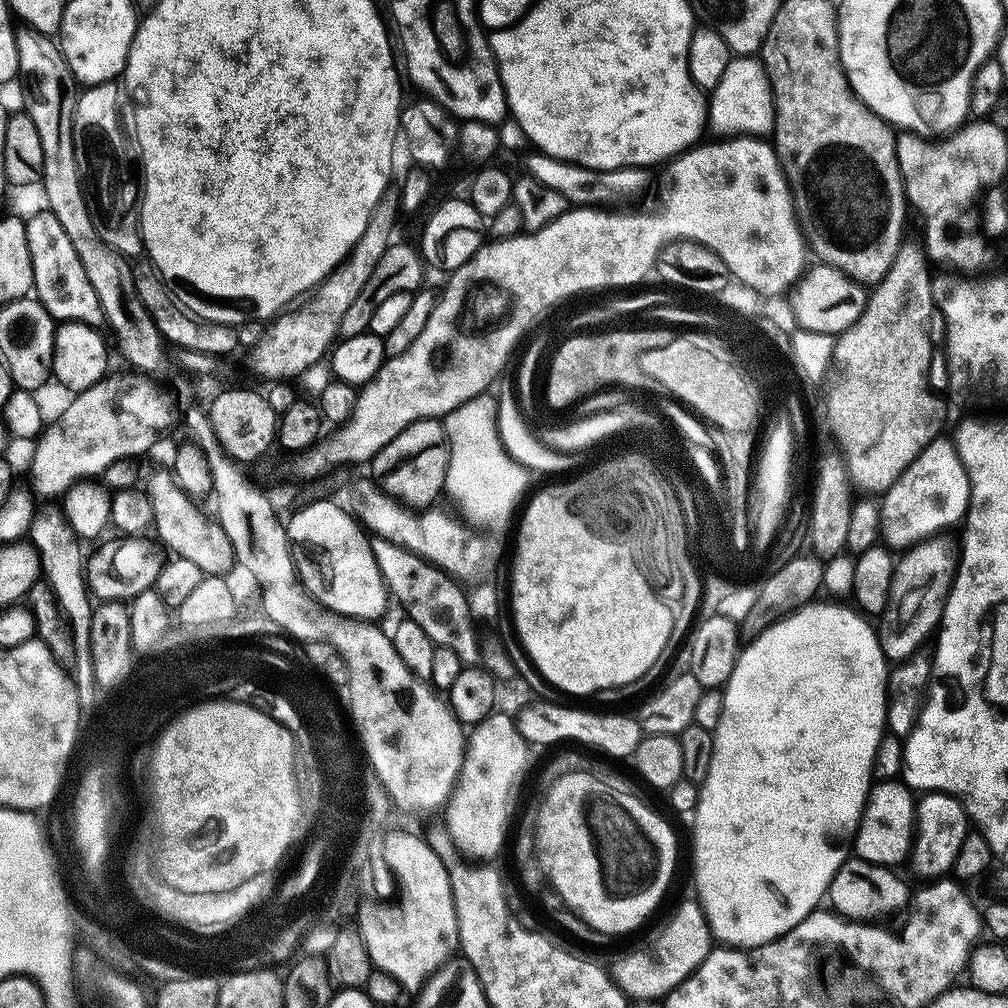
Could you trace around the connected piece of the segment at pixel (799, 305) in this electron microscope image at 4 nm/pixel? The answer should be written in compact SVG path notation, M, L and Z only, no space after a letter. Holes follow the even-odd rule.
M816 262L796 280L791 289L792 316L799 327L806 331L818 331L835 337L844 332L862 315L866 292L861 285L837 268L826 263ZM812 268L812 269L811 269Z

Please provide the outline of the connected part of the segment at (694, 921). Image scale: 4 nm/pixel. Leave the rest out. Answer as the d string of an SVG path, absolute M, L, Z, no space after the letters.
M689 898L685 904L673 910L672 917L665 924L658 925L649 934L648 940L613 962L610 967L612 983L618 985L620 991L633 1001L659 1001L673 992L711 954L713 947L714 937L708 928L708 919L699 903Z

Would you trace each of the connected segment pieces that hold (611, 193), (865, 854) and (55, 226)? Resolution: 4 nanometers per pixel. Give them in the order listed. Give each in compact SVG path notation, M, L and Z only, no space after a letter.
M534 152L529 158L527 171L543 185L562 194L565 203L575 207L620 206L622 202L630 202L649 190L653 174L645 168L595 172L592 168L566 163L541 152Z
M899 779L873 783L864 803L864 813L856 831L854 852L857 857L871 864L897 866L909 859L914 839L917 801L912 800L913 789Z
M50 211L38 212L26 220L24 229L30 250L35 299L52 315L53 321L77 320L99 329L105 319L98 294L94 294L94 286L90 286L90 278L86 278L86 269L78 254L74 254L74 246L70 246L70 238L66 238L66 230L62 230L58 218Z

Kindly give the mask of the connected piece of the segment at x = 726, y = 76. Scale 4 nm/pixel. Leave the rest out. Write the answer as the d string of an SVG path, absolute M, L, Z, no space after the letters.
M736 56L726 66L722 78L716 88L711 89L710 103L708 105L708 124L720 138L737 138L749 136L751 138L764 138L773 131L776 123L776 101L772 98L772 87L763 63L752 56Z

